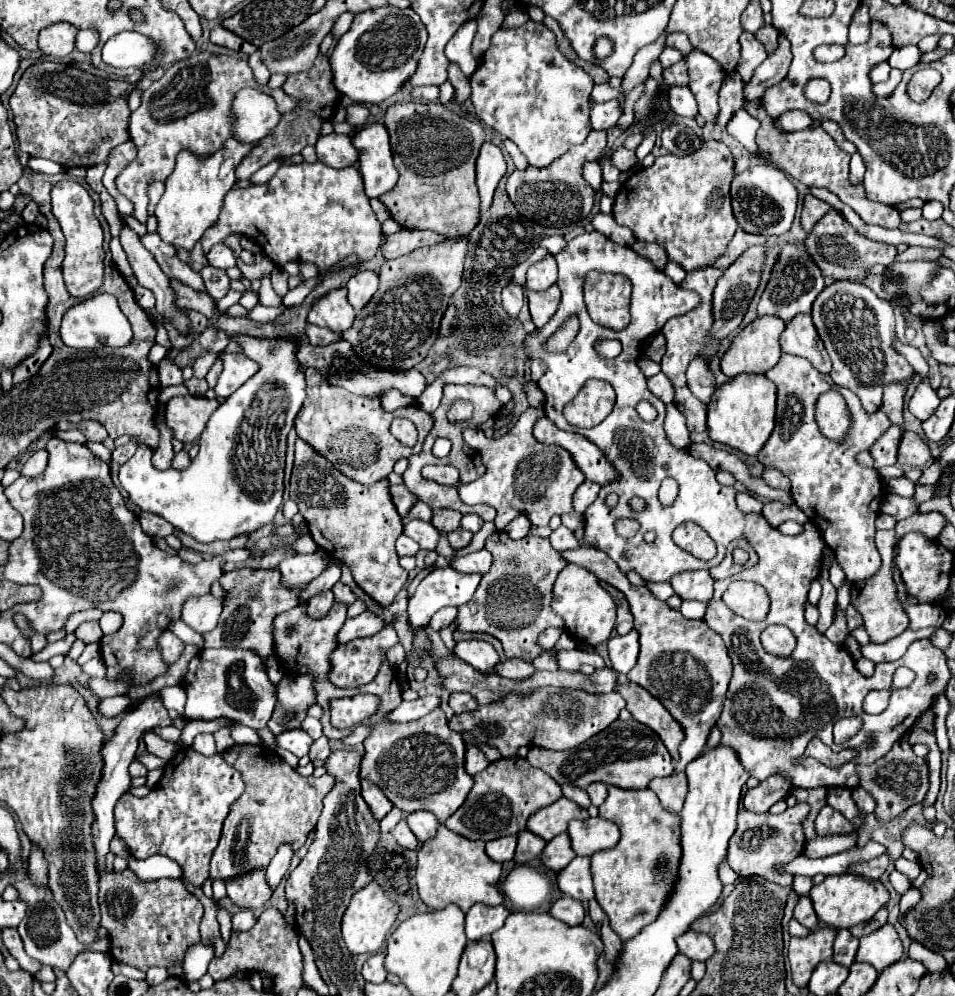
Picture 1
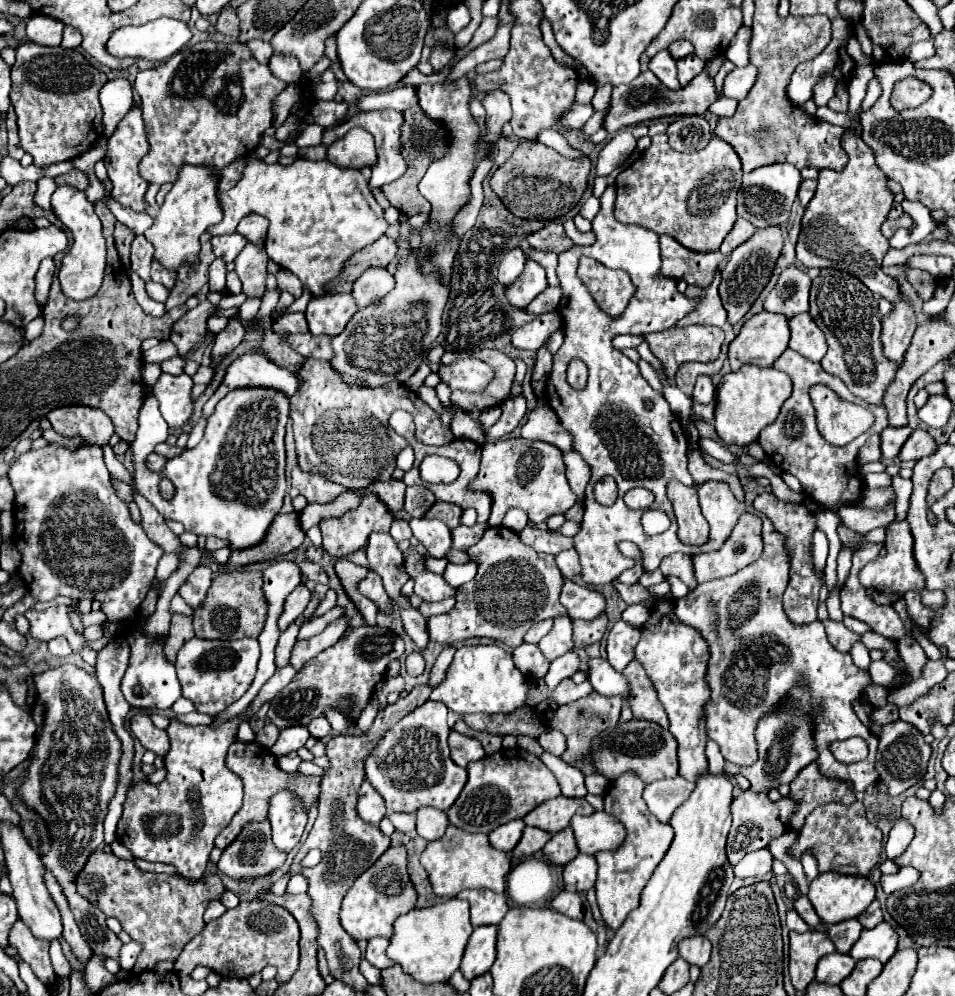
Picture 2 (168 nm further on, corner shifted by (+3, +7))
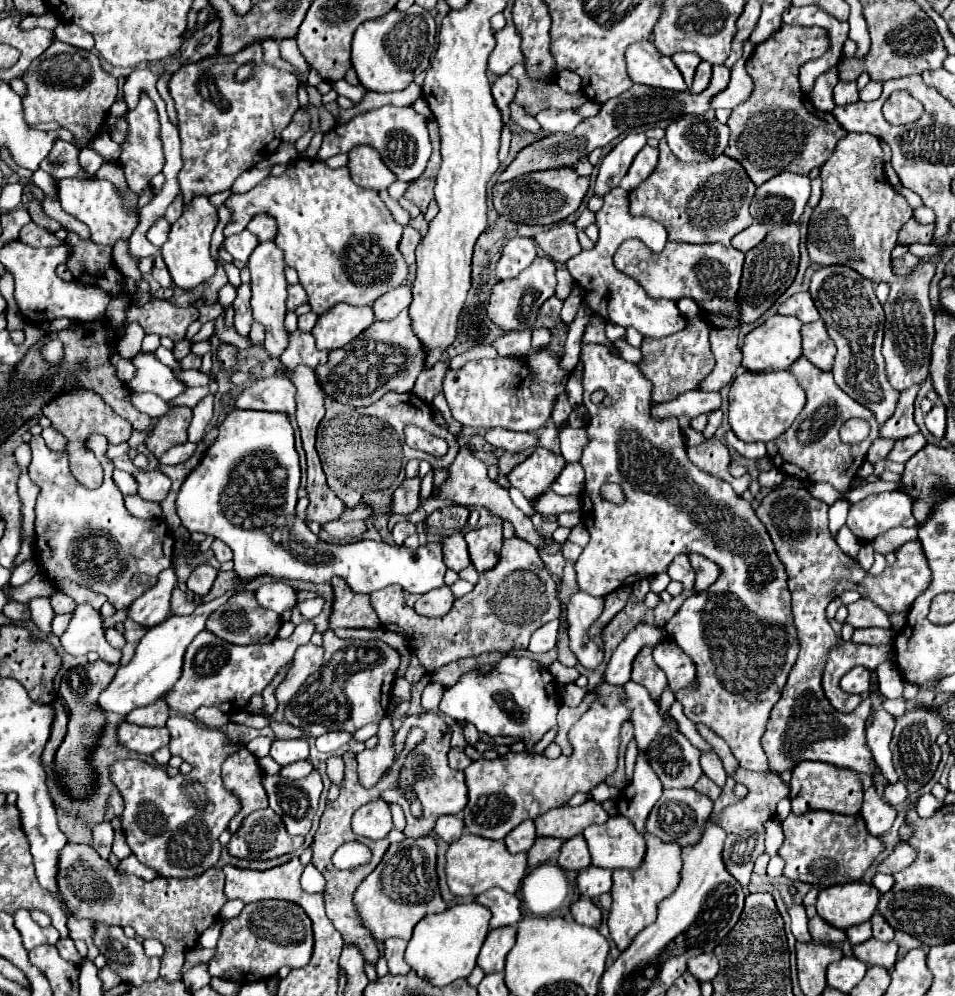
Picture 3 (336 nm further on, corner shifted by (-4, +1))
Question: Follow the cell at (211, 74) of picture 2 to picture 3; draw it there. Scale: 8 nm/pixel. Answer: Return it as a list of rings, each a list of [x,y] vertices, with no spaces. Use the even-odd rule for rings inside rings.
[[[259,42],[231,56],[213,56],[181,66],[173,74],[169,92],[179,114],[181,156],[185,162],[179,184],[185,206],[195,196],[231,190],[241,172],[279,148],[281,130],[299,108],[297,88],[299,80],[291,72],[265,64]]]

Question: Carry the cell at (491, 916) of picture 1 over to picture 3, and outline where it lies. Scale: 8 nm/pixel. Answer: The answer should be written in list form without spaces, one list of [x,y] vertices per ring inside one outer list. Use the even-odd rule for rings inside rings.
[[[491,888],[483,894],[477,896],[477,902],[487,906],[493,914],[491,918],[491,928],[501,928],[501,926],[513,926],[521,920],[521,900],[515,894],[509,894],[499,888]]]

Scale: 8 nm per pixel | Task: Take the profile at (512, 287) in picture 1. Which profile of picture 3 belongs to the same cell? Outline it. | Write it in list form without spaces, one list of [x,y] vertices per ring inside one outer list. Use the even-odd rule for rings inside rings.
[[[527,236],[511,238],[503,248],[501,258],[495,266],[497,278],[499,280],[515,278],[515,274],[525,270],[529,262],[533,262],[533,258],[537,258],[537,244],[533,238],[527,238]]]

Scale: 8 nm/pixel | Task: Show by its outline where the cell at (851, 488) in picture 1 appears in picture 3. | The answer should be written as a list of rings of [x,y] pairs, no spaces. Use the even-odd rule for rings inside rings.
[[[805,356],[797,358],[791,366],[793,376],[799,380],[807,394],[807,404],[797,416],[797,420],[791,424],[791,428],[781,434],[779,440],[767,442],[767,456],[775,464],[777,470],[791,478],[807,480],[807,482],[829,482],[839,492],[849,490],[851,480],[857,474],[857,468],[863,464],[865,454],[871,446],[871,442],[879,436],[879,424],[875,422],[875,416],[865,406],[859,406],[851,396],[847,396],[831,378],[831,372],[821,372],[815,368]],[[849,418],[863,418],[871,422],[871,432],[863,442],[857,444],[845,444],[839,438],[839,428]]]

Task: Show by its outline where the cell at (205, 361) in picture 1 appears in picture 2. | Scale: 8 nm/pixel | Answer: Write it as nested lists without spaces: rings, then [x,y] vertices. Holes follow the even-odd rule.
[[[200,366],[198,368],[198,372],[192,376],[192,380],[196,382],[196,384],[208,384],[208,382],[212,382],[212,376],[214,376],[214,370],[210,368],[210,366]]]

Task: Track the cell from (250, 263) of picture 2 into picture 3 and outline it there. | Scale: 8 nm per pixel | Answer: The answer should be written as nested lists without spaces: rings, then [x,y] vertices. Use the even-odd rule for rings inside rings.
[[[261,242],[249,262],[247,262],[249,270],[251,270],[251,288],[253,288],[253,298],[251,298],[251,308],[253,308],[253,318],[265,326],[267,338],[265,338],[265,350],[269,352],[271,358],[281,358],[281,354],[285,352],[287,344],[289,344],[289,332],[283,324],[285,320],[285,300],[287,300],[287,280],[285,280],[285,258],[283,258],[283,250],[275,244],[275,242]]]

